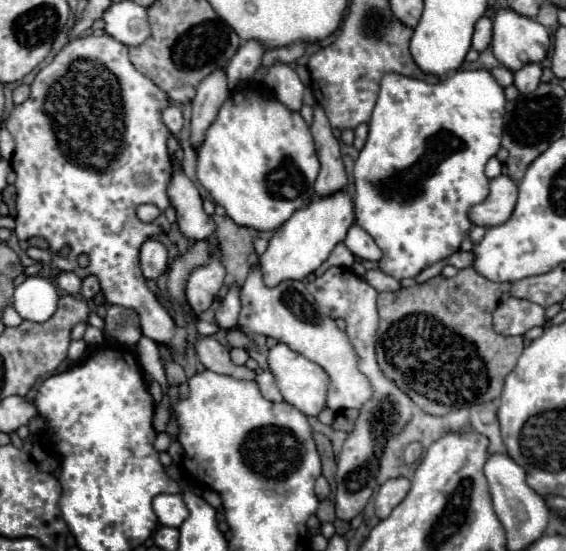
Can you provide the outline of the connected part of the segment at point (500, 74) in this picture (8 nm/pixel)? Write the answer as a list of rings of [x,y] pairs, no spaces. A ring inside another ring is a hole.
[[[497,66],[491,70],[491,74],[495,76],[495,80],[505,88],[509,84],[513,84],[513,72],[509,68],[503,68],[503,66]]]

